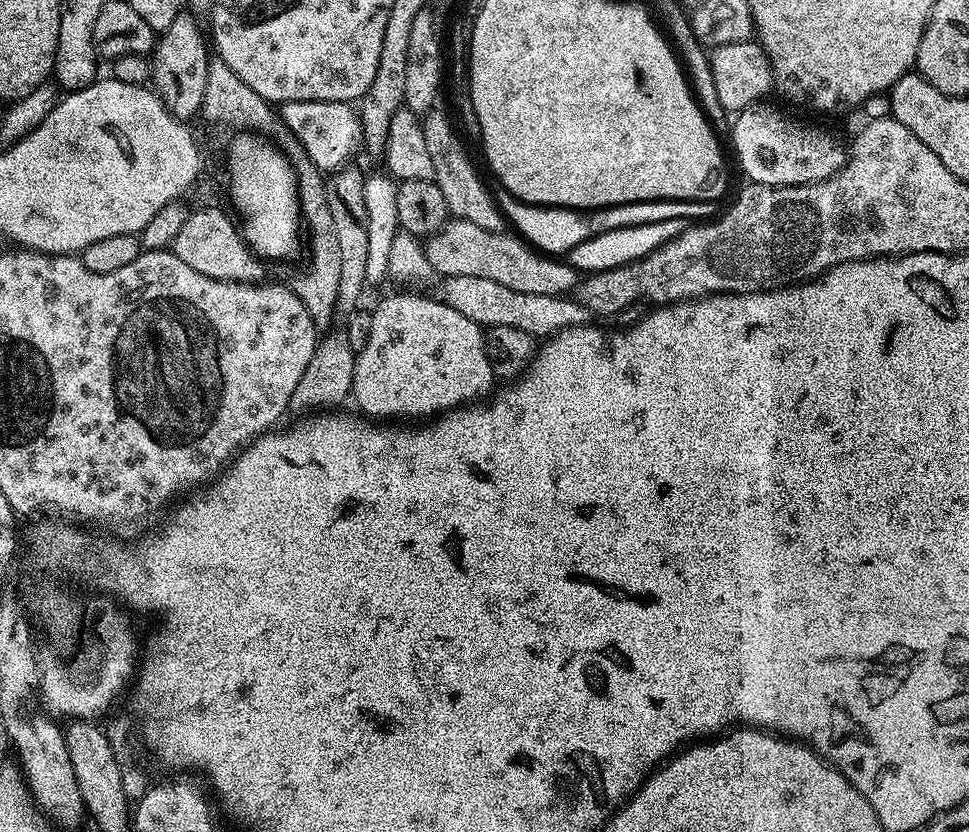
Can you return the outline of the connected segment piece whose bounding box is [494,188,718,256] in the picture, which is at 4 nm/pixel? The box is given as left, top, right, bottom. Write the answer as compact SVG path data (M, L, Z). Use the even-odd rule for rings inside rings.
M497 189L494 194L494 199L499 206L501 213L503 214L504 218L512 225L514 224L515 228L513 228L525 241L532 245L534 248L536 248L537 251L541 251L547 255L551 256L562 256L565 254L568 254L576 245L584 242L584 240L588 240L592 237L596 237L598 234L602 234L604 232L610 232L610 230L616 230L624 227L630 227L630 226L638 226L640 224L650 224L652 222L661 222L661 220L672 220L672 219L680 219L685 218L687 220L704 220L710 217L713 217L717 210L717 205L713 201L709 200L639 200L639 201L632 201L630 203L624 203L624 204L616 204L614 207L606 207L606 208L597 208L597 209L591 209L591 210L585 210L585 209L573 209L573 208L550 208L545 205L531 205L527 204L524 201L517 200L516 197L509 194L508 191L504 189Z

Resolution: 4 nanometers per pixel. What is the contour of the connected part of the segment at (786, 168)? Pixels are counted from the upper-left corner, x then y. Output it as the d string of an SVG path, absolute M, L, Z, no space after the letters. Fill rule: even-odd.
M761 102L751 108L735 113L730 124L730 137L736 147L736 160L747 179L754 184L765 184L771 188L802 186L828 180L844 167L846 148L830 133L816 124L795 120L776 108L767 108Z

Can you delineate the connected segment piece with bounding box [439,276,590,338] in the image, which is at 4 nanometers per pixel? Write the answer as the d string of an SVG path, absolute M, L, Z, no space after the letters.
M447 277L443 281L439 295L445 304L454 306L466 318L476 324L493 328L494 326L514 326L514 330L526 330L533 338L551 338L567 328L587 325L590 313L579 299L550 294L522 294L522 290L509 290L490 278Z

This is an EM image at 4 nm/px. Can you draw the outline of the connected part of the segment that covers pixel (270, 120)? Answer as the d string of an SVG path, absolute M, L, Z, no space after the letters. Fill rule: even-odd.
M218 58L209 59L208 62L203 116L205 122L216 132L236 132L239 128L245 128L245 133L267 138L291 165L295 173L297 198L300 201L302 228L306 233L306 248L308 244L308 265L290 273L286 286L300 299L302 306L306 306L317 331L329 331L333 327L332 318L336 316L338 277L342 265L330 206L326 203L325 173L318 166L314 166L314 162L310 162L306 150L302 150L302 144L284 125L277 109L269 101L254 94L254 90L250 90L250 86L246 86L246 82L242 82L242 78L238 78L238 74L234 74L234 70L230 70L230 66L226 66L226 62Z

